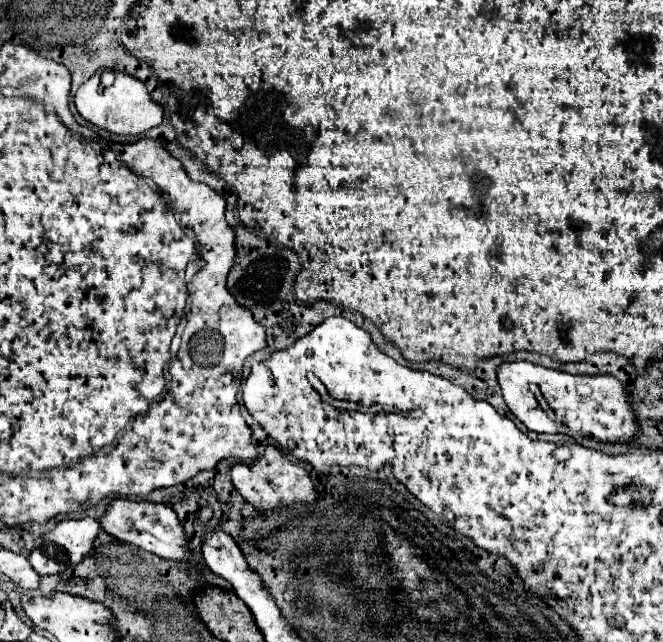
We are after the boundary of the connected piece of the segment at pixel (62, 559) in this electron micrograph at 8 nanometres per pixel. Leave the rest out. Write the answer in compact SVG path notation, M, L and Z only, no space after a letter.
M82 518L82 520L62 520L56 524L56 528L44 536L40 546L36 546L30 554L30 564L40 576L52 576L60 574L62 566L78 566L94 548L94 542L100 534L100 522L96 518Z

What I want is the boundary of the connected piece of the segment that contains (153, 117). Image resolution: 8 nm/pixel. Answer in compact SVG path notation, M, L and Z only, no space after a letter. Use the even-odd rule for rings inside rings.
M98 70L88 82L84 82L78 88L78 92L74 96L74 102L78 100L76 108L84 120L88 120L90 124L104 128L108 132L132 134L132 136L146 132L162 122L162 106L152 100L152 96L148 94L148 88L142 80L138 80L126 72L116 72L114 82L110 86L104 86L102 84L104 72L106 70Z

